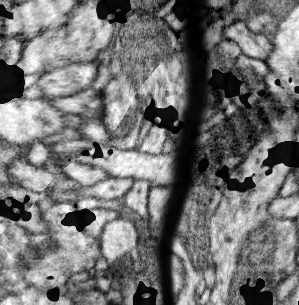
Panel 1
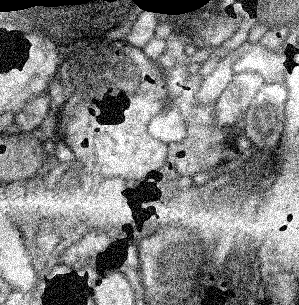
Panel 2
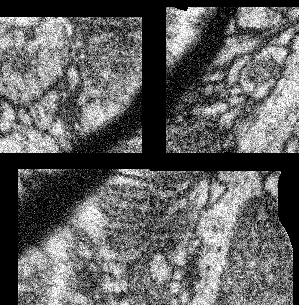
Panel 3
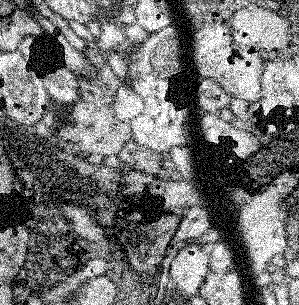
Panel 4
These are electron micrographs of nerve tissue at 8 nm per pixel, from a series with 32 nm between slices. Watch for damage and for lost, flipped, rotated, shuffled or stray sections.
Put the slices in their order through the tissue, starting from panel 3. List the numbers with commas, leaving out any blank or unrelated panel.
3, 2, 4, 1

